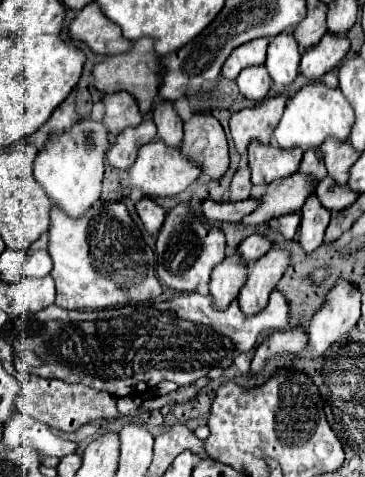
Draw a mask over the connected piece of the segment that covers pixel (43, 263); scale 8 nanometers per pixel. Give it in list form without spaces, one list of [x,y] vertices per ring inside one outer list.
[[[29,250],[25,254],[23,274],[31,278],[41,278],[51,272],[51,256],[47,250]]]

